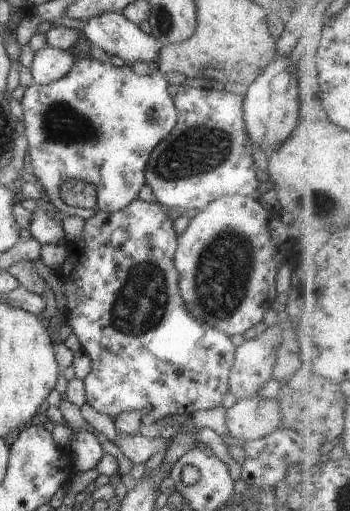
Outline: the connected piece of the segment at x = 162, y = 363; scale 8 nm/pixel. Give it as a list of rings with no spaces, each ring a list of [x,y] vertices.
[[[135,198],[125,208],[105,214],[97,212],[91,218],[83,222],[83,230],[79,240],[73,240],[65,245],[65,260],[59,266],[59,272],[53,272],[54,276],[61,282],[62,294],[66,298],[64,306],[64,322],[67,322],[72,334],[79,340],[80,346],[91,360],[91,370],[83,378],[84,394],[86,404],[100,414],[106,414],[115,418],[121,412],[137,410],[141,414],[140,424],[150,425],[165,417],[178,415],[191,415],[198,410],[210,410],[221,405],[221,398],[228,390],[228,378],[231,366],[233,365],[235,347],[231,344],[229,336],[223,332],[214,330],[196,320],[187,312],[185,304],[178,292],[178,276],[173,266],[173,254],[177,235],[172,226],[172,220],[167,216],[167,208],[157,202],[143,202]]]

